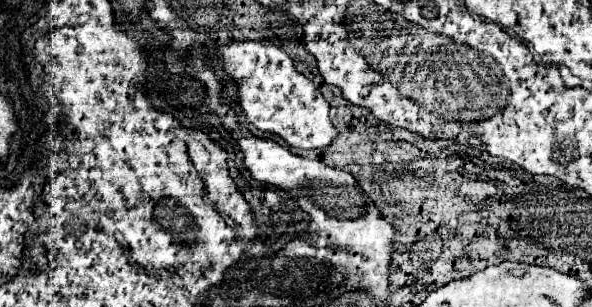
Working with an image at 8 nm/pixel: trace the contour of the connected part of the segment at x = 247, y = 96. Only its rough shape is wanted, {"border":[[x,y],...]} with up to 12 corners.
{"border":[[219,48],[247,120],[295,148],[337,136],[281,48]]}

